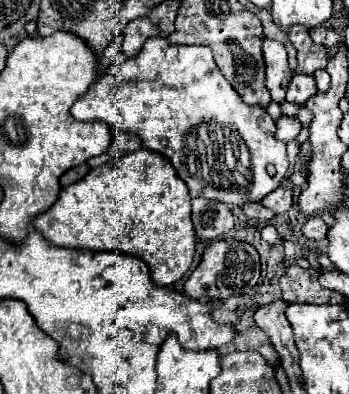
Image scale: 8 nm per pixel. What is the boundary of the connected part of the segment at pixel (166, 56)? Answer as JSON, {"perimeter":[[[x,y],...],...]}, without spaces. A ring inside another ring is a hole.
{"perimeter":[[[164,37],[146,39],[136,57],[126,59],[112,73],[92,83],[72,105],[70,113],[78,121],[98,119],[120,131],[138,135],[146,149],[166,155],[172,161],[176,173],[190,187],[192,197],[206,197],[240,207],[246,201],[260,201],[280,187],[288,169],[286,143],[274,139],[274,119],[262,107],[246,105],[240,95],[236,95],[228,79],[216,67],[212,51],[202,45],[170,47]]]}

